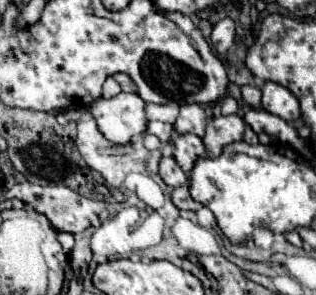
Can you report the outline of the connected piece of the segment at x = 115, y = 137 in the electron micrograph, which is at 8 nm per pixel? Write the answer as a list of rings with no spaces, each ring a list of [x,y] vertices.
[[[119,93],[117,97],[111,97],[111,99],[101,97],[101,99],[93,101],[93,105],[89,105],[89,111],[95,117],[95,121],[99,125],[99,131],[103,133],[105,139],[109,139],[113,143],[119,143],[119,145],[125,145],[125,143],[131,141],[133,135],[143,133],[145,127],[147,127],[143,107],[145,107],[145,103],[137,93]]]

